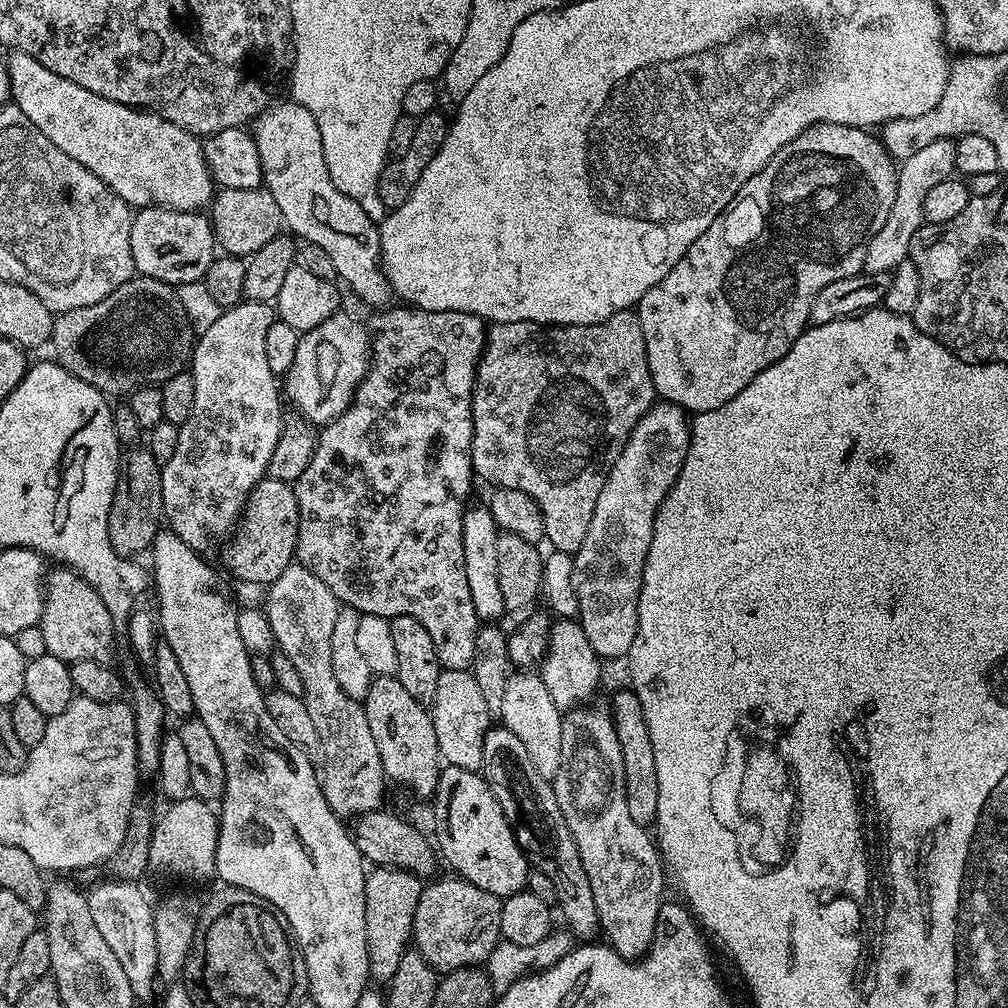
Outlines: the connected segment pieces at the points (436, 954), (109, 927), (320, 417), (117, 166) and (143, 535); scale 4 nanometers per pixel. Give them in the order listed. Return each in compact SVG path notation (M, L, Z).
M433 879L418 898L418 910L414 910L412 940L415 951L426 958L432 968L447 974L459 968L475 968L483 965L488 956L501 943L501 897L486 890L478 890L468 880Z
M107 878L86 895L90 902L90 915L98 925L98 931L110 950L118 958L126 978L130 978L132 995L137 1001L148 1000L152 996L152 983L157 983L156 967L158 966L158 942L154 942L154 908L144 897L139 883L130 880Z
M347 310L330 314L326 322L314 330L300 333L294 358L282 380L282 388L293 400L295 411L305 416L313 426L329 424L341 416L354 402L356 387L364 381L370 363L372 341L364 328Z
M13 51L7 57L7 61L8 73L10 74L10 90L12 91L11 103L16 104L18 110L22 110L22 114L26 114L26 118L30 118L30 122L34 122L34 126L38 126L38 130L42 130L42 134L46 134L46 138L50 138L50 142L54 142L54 146L58 146L58 150L62 150L62 154L70 154L70 158L74 158L74 162L82 162L82 166L86 166L86 170L93 172L118 199L124 200L136 210L155 206L158 208L173 208L183 212L194 212L207 209L211 205L214 195L212 175L204 161L204 149L201 141L193 136L192 133L182 130L182 126L174 126L174 122L157 116L154 112L137 110L131 108L129 104L110 102L110 98L102 98L98 94L86 90L86 86L78 86L78 82L70 82L66 78L54 74L54 70L46 70L46 66L42 66L42 62L30 58L30 54L25 52Z
M132 446L121 455L118 482L110 506L110 542L118 555L136 558L139 552L147 553L154 538L162 530L162 465L143 446Z

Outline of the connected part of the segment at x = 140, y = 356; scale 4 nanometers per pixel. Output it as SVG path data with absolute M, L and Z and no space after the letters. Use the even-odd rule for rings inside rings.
M136 274L118 286L118 290L102 298L102 302L59 313L52 321L51 344L55 363L62 365L67 372L109 397L124 398L145 386L165 384L174 374L185 371L192 358L194 329L173 285Z

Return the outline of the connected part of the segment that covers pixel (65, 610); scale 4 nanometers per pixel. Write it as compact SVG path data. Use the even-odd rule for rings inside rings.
M56 566L53 569L53 572L51 569L47 573L44 581L44 609L40 615L38 625L42 630L42 634L46 637L48 655L63 660L68 664L89 660L90 662L102 662L111 665L113 663L112 651L116 648L118 630L110 618L110 610L106 610L106 602L102 602L102 598L96 593L94 586L90 586L90 582L83 580L72 569L63 566Z

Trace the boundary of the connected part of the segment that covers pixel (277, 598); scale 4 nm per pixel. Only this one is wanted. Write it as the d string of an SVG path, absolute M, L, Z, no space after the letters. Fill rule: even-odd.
M293 562L273 584L267 585L268 601L262 604L268 615L270 630L274 630L279 651L286 654L302 678L303 702L306 711L314 722L314 730L320 743L318 752L324 755L324 772L319 773L320 789L324 791L330 810L334 810L341 818L355 818L364 812L375 812L384 800L384 784L386 777L382 758L378 754L378 746L374 743L374 734L370 734L370 725L366 723L364 705L359 700L351 700L342 694L342 686L338 686L338 678L334 678L334 666L330 666L330 634L334 630L334 618L338 618L338 610L342 607L340 601L330 594L330 586L322 582L310 570L306 570L299 562Z

